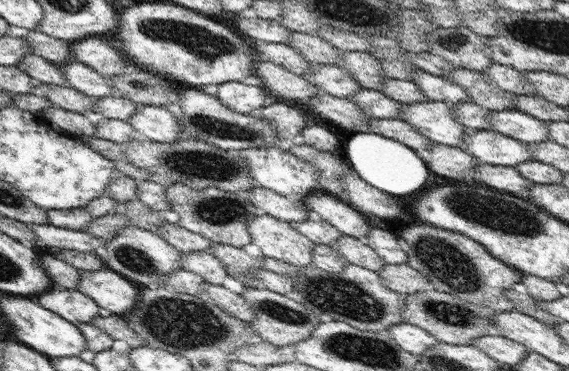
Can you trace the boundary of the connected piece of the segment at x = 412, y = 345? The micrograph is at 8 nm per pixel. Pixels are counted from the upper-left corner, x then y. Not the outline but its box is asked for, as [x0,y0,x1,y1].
[387,321,438,354]

